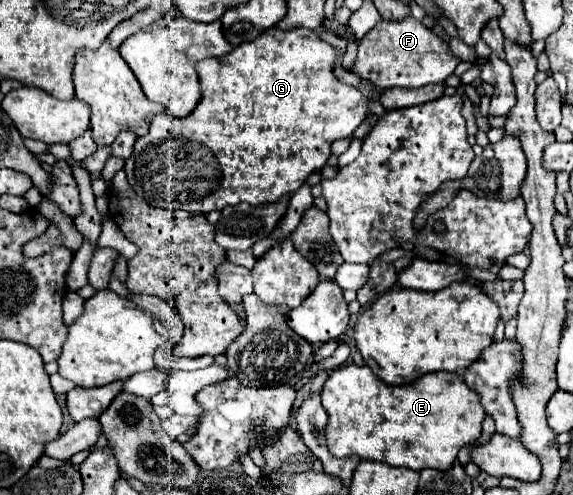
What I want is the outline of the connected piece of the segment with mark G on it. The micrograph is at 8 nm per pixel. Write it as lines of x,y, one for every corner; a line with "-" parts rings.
269,30
269,32
263,32
261,36
257,36
253,42
239,44
233,52
229,52
225,56
201,60
197,64
197,74
199,74
199,82
201,82
201,90
203,90
199,104
185,118
171,118
167,112
157,114
153,118
149,134
143,138
137,138
133,154
129,156
129,160
125,160
125,172
127,172
129,184
151,206
169,208
169,210
179,208
179,210
187,210
187,212
199,212
199,214
207,214
211,210
223,210
225,206
237,206
241,202
255,204
255,206
265,204
265,202
277,202
283,194
299,190
305,184
305,180
309,178
309,174
321,170
327,164
327,160
331,156
331,144
341,138
351,138
353,130
365,120
365,114
371,110
371,104
373,104
363,92
337,80
337,76
333,74
333,62
335,62
335,48
331,44
323,42
319,36
315,36
315,34
307,36
307,32
301,32
301,30
289,30
289,32

